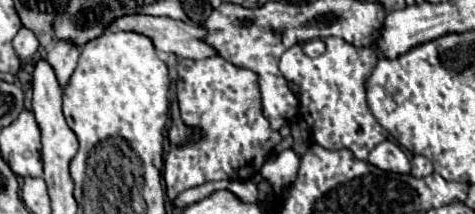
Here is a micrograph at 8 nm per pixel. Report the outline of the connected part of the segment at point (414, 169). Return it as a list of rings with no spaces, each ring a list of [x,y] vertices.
[[[413,155],[411,159],[411,175],[415,177],[427,177],[433,173],[433,165],[427,157],[421,157],[421,155]]]

